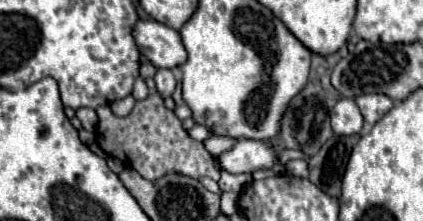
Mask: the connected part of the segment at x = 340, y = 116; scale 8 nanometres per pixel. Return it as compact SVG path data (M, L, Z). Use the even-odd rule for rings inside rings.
M341 98L331 114L331 126L333 132L339 136L359 134L363 126L363 116L359 112L359 106L351 98Z

